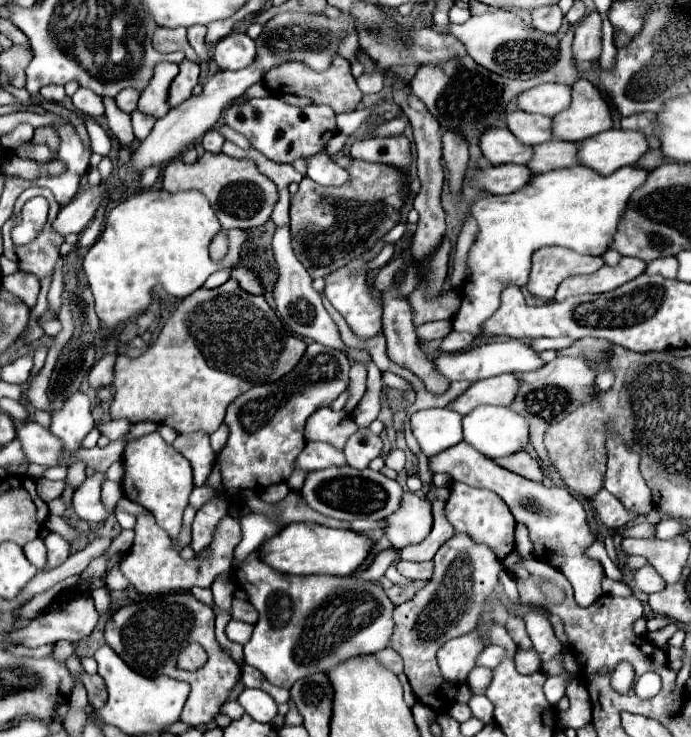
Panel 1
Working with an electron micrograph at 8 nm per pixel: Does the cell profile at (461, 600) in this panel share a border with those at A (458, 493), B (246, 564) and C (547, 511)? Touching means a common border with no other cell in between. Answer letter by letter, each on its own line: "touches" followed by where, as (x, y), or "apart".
A: touches (480, 543)
B: touches (393, 627)
C: apart

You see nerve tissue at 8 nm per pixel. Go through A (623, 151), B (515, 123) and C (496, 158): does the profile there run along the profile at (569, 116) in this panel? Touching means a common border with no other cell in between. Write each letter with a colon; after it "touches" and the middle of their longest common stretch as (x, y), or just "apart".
A: touches (596, 134)
B: touches (551, 128)
C: apart

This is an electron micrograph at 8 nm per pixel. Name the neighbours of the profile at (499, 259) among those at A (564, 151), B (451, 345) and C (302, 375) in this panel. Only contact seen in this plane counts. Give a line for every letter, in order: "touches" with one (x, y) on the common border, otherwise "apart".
A: touches (557, 168)
B: touches (464, 332)
C: apart

